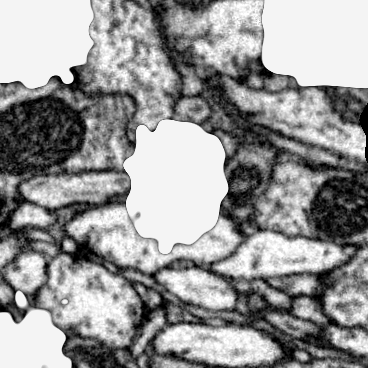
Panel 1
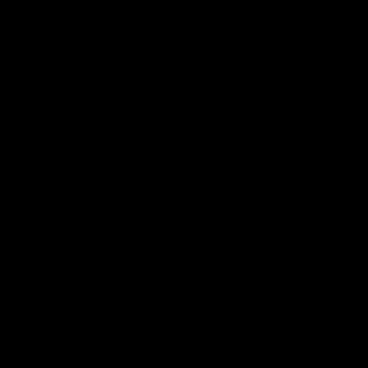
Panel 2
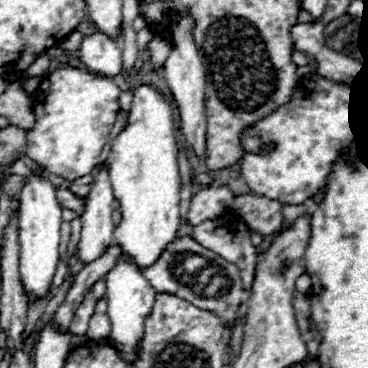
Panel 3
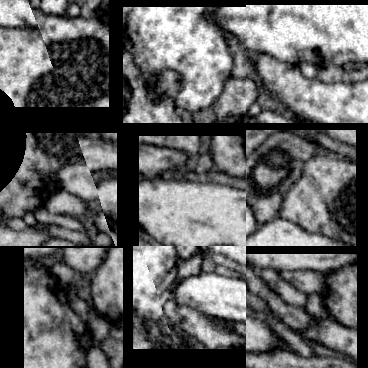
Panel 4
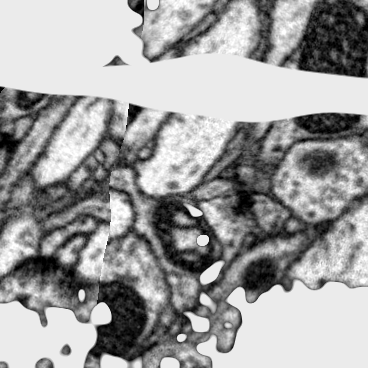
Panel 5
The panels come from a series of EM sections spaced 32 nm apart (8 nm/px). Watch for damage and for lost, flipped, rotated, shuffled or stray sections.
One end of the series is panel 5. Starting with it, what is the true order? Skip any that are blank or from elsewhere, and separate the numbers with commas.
5, 3, 4, 1

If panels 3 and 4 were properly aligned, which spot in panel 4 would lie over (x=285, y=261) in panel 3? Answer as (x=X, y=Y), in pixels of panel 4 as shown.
(x=284, y=83)

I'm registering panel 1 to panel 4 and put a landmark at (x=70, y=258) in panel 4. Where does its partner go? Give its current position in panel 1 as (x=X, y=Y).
(x=9, y=282)

